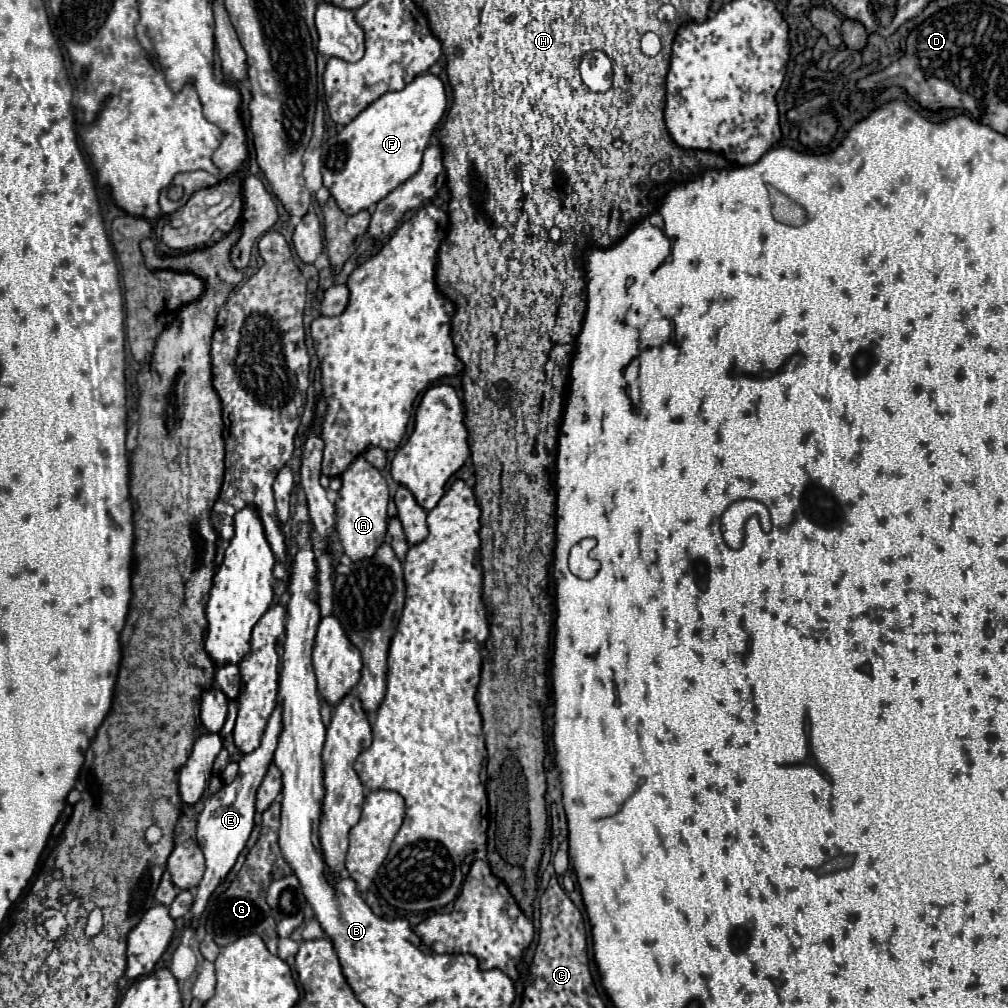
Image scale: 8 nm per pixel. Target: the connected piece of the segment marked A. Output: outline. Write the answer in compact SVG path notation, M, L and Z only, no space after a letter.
M359 456L351 468L341 476L341 490L335 502L337 510L337 536L345 554L355 562L371 558L377 548L383 544L387 532L387 504L389 504L389 486L375 466L371 466L363 456Z

